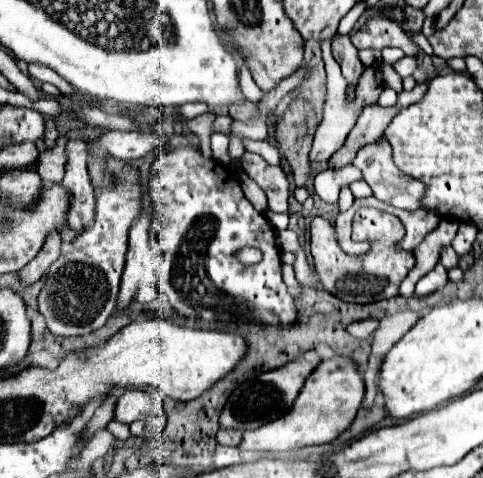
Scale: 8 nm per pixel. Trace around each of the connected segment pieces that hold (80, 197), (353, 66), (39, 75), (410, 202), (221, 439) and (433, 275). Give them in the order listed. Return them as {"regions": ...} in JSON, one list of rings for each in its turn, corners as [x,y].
{"regions":[[[[71,140],[67,144],[65,176],[63,176],[61,184],[65,184],[65,190],[71,196],[69,222],[77,232],[81,232],[85,226],[91,224],[93,208],[95,208],[93,184],[87,174],[87,158],[89,158],[87,142]]],[[[335,34],[333,40],[331,40],[331,50],[333,50],[333,58],[339,62],[341,70],[343,70],[343,76],[349,84],[355,84],[363,72],[363,64],[357,56],[357,48],[351,44],[349,36],[341,36],[341,34]]],[[[27,64],[27,70],[29,70],[29,74],[31,74],[31,78],[35,78],[35,80],[39,80],[39,82],[49,82],[49,84],[53,84],[53,86],[57,86],[59,90],[61,90],[61,94],[73,94],[75,90],[59,76],[59,74],[55,74],[51,68],[47,68],[47,66],[41,66],[41,64]]],[[[373,142],[367,144],[363,150],[359,150],[355,162],[353,162],[361,172],[363,172],[363,180],[373,188],[375,198],[379,198],[385,204],[391,204],[395,208],[401,210],[417,210],[421,208],[421,200],[423,194],[427,190],[427,186],[421,180],[415,180],[407,174],[403,174],[391,160],[391,146],[389,142]]],[[[219,428],[217,442],[221,446],[237,446],[241,442],[241,430],[225,430],[225,428]]],[[[437,264],[429,274],[425,274],[425,276],[417,282],[417,286],[415,286],[415,294],[413,294],[413,296],[415,296],[415,298],[431,296],[433,292],[441,290],[447,282],[449,282],[447,270],[445,270],[441,264]]]]}

